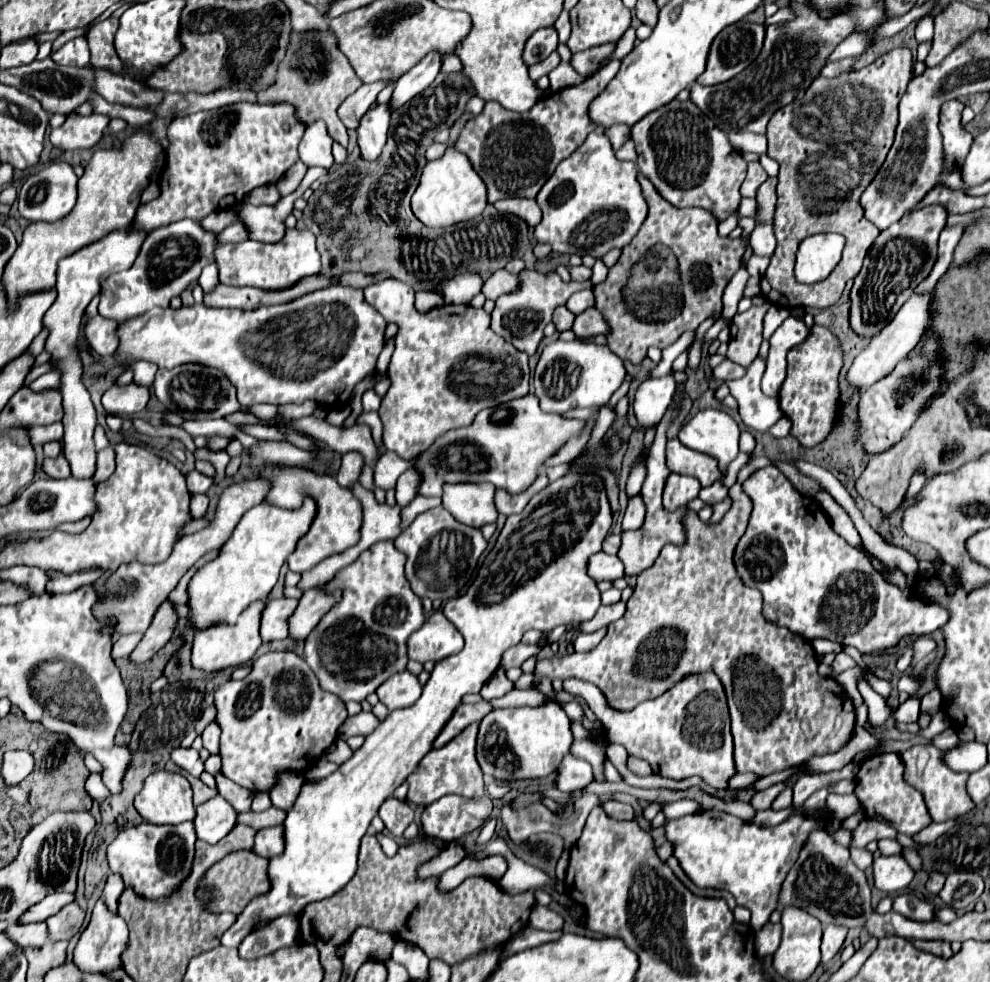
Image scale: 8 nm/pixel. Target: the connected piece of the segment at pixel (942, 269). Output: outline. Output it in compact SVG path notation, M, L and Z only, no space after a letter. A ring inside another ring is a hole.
M954 224L954 226L946 226L946 228L942 230L942 234L940 234L940 244L938 244L938 260L936 260L930 276L914 290L916 294L930 292L930 290L936 286L936 282L948 272L948 268L950 268L950 264L952 264L952 260L954 260L954 250L956 250L956 246L958 246L958 242L960 242L960 238L964 236L964 232L966 232L968 226L970 226L970 224Z

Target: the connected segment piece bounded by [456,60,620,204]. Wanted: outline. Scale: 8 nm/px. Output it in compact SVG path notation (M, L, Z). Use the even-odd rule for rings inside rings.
M612 60L596 76L586 78L580 86L564 88L552 96L546 96L524 114L510 112L498 102L488 102L482 114L466 124L458 136L456 148L470 158L474 170L484 180L490 204L500 198L536 198L544 182L552 176L554 168L568 158L590 132L596 130L588 118L588 104L608 86L618 68L620 60Z

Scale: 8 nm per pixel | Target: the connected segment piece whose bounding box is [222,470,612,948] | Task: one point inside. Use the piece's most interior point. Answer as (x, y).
(536, 576)

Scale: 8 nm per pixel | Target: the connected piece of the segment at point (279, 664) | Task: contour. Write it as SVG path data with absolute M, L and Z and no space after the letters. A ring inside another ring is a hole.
M268 652L254 660L252 672L244 680L228 680L214 694L216 724L222 728L220 758L222 774L250 792L270 792L282 772L304 772L320 760L338 738L338 728L346 720L344 702L324 692L306 660L296 652Z

